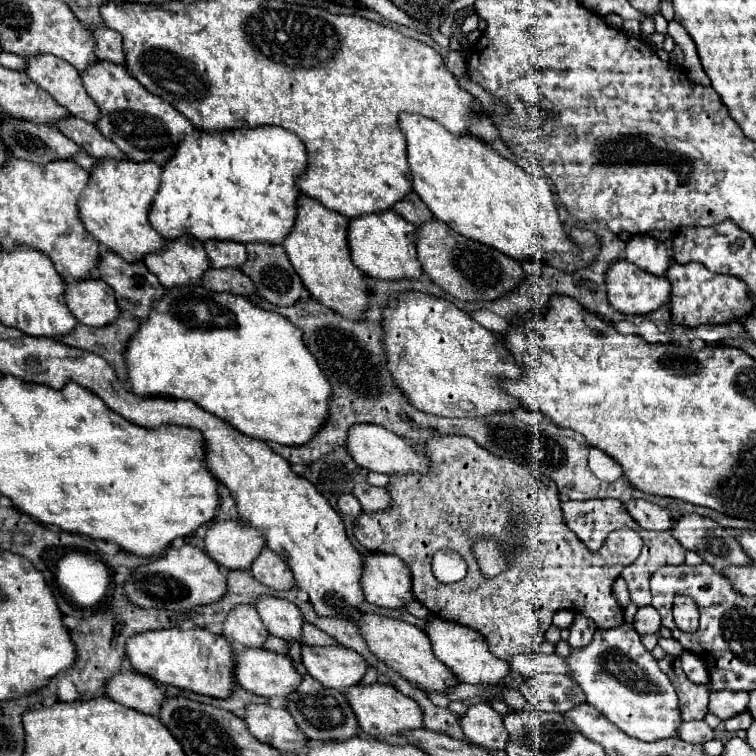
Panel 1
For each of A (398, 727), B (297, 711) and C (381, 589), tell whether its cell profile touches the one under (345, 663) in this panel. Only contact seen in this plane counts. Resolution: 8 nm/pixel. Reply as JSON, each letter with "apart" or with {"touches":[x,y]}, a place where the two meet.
{"A":{"touches":[351,686]},"B":{"touches":[323,684]},"C":"apart"}

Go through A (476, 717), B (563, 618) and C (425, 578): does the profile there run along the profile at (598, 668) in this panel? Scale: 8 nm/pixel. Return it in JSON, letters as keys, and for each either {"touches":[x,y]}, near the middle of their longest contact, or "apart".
{"A":"apart","B":"apart","C":{"touches":[610,627]}}

